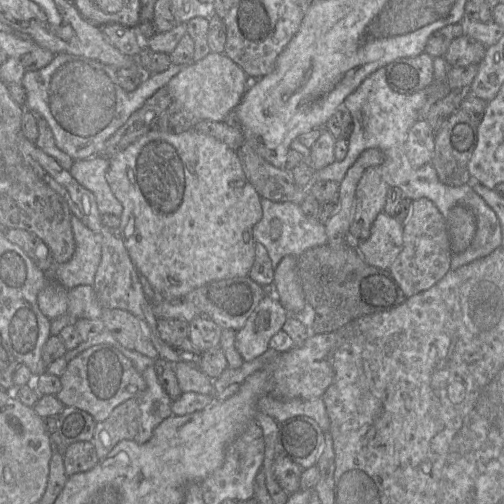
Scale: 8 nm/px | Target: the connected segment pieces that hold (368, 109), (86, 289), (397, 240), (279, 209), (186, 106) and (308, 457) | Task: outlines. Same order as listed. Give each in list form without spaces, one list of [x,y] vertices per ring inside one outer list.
[[[385,67],[379,68],[369,75],[343,102],[353,120],[352,130],[347,139],[347,155],[343,160],[335,160],[323,169],[315,171],[314,181],[340,183],[347,170],[364,150],[380,149],[385,156],[384,162],[380,165],[381,175],[390,187],[400,188],[403,197],[412,200],[427,198],[436,205],[445,218],[447,218],[450,209],[456,205],[463,205],[473,212],[476,219],[476,232],[470,246],[464,252],[452,253],[450,269],[455,270],[474,260],[483,258],[501,247],[502,232],[497,214],[473,190],[471,185],[447,185],[439,179],[432,162],[415,168],[407,158],[405,144],[410,128],[418,119],[426,120],[426,115],[432,105],[447,96],[450,91],[451,89],[446,82],[433,82],[427,88],[417,92],[399,92],[388,84]]]
[[[79,285],[68,290],[67,314],[76,321],[78,319],[101,318],[102,308],[91,285]]]
[[[381,211],[372,223],[367,239],[355,241],[355,248],[369,265],[389,268],[403,245],[403,225],[394,216]]]
[[[261,197],[261,207],[263,216],[253,227],[253,235],[256,242],[266,247],[274,270],[287,255],[298,257],[311,247],[328,244],[326,223],[305,215],[300,204],[274,202]]]
[[[210,52],[199,61],[186,65],[167,84],[172,101],[179,104],[195,121],[227,121],[240,104],[250,84],[250,78],[244,70],[224,53]]]
[[[295,417],[280,425],[277,455],[286,455],[306,470],[316,466],[324,443],[325,432],[314,419]]]

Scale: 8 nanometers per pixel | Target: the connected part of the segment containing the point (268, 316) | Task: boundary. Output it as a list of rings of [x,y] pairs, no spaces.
[[[267,292],[245,326],[236,331],[235,347],[244,361],[252,361],[270,348],[271,338],[283,328],[288,315],[274,292]]]

